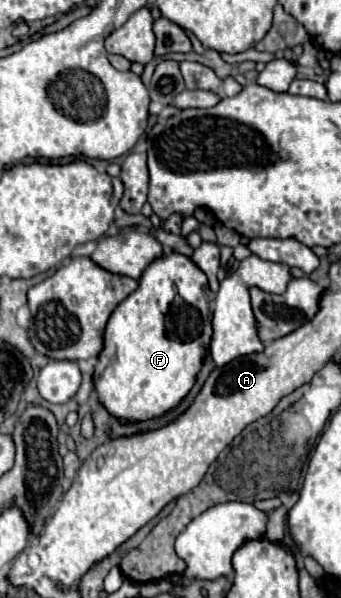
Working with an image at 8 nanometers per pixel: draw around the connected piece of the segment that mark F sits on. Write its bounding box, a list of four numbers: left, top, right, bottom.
[92,253,212,425]

